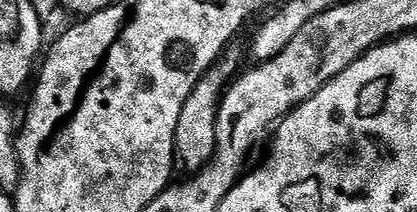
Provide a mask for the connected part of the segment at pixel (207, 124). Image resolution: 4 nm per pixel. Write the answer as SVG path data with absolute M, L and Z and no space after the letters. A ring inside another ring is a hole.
M233 44L224 51L223 56L218 59L204 74L200 83L190 92L189 99L182 107L182 116L178 116L178 128L176 129L176 166L184 169L185 175L194 176L200 170L206 168L206 164L214 156L216 141L218 140L218 112L220 102L224 98L224 92L232 85L234 79L241 73L239 45Z

